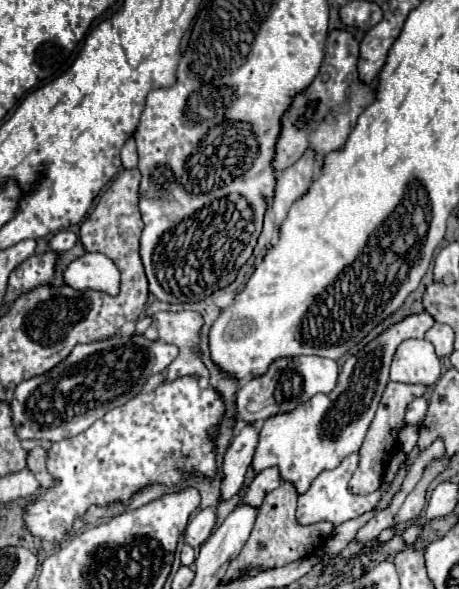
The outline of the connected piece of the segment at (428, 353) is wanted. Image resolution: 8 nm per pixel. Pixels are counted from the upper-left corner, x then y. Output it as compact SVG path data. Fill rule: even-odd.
M406 339L398 345L390 367L390 381L434 385L442 373L434 345L426 339Z

